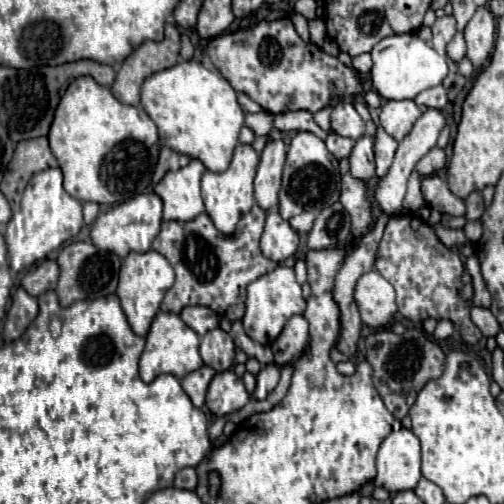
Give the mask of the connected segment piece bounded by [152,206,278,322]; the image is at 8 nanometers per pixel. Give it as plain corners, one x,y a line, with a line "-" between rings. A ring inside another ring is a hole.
260,206
240,218
236,236
226,236
216,230
208,214
200,214
190,222
162,222
160,234
154,238
152,248
158,250
174,268
176,282
162,300
164,312
180,312
186,306
210,306
222,318
236,322
244,314
246,288
250,282
278,266
260,252
260,236
264,230
266,212

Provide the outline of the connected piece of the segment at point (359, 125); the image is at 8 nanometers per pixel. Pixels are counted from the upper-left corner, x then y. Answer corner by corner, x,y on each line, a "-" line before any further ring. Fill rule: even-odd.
344,100
342,104
338,104
332,112
332,130
340,136
358,140
364,134
364,120
358,116
358,112
354,110
354,106

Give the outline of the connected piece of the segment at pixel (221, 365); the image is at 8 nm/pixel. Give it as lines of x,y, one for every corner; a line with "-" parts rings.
214,328
202,336
200,356
206,366
214,368
216,372
230,370
234,366
234,342
228,332
222,328

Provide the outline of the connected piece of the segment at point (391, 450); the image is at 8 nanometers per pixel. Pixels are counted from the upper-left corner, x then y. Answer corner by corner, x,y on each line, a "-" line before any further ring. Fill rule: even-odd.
406,428
388,434
376,456
374,486
396,494
402,490
414,490
420,478
420,440

